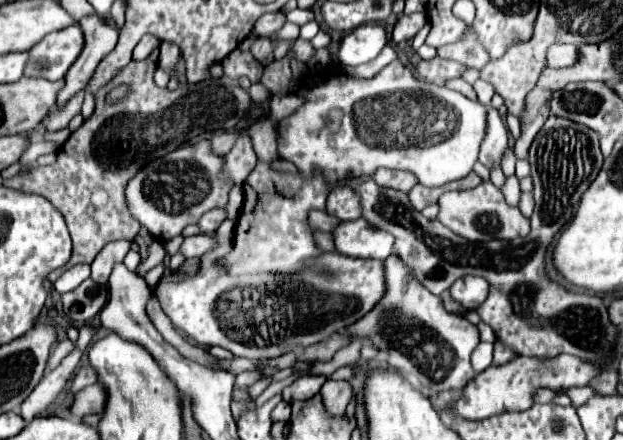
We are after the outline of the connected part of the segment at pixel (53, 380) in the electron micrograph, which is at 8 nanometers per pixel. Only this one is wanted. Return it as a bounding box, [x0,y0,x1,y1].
[21,350,81,422]

